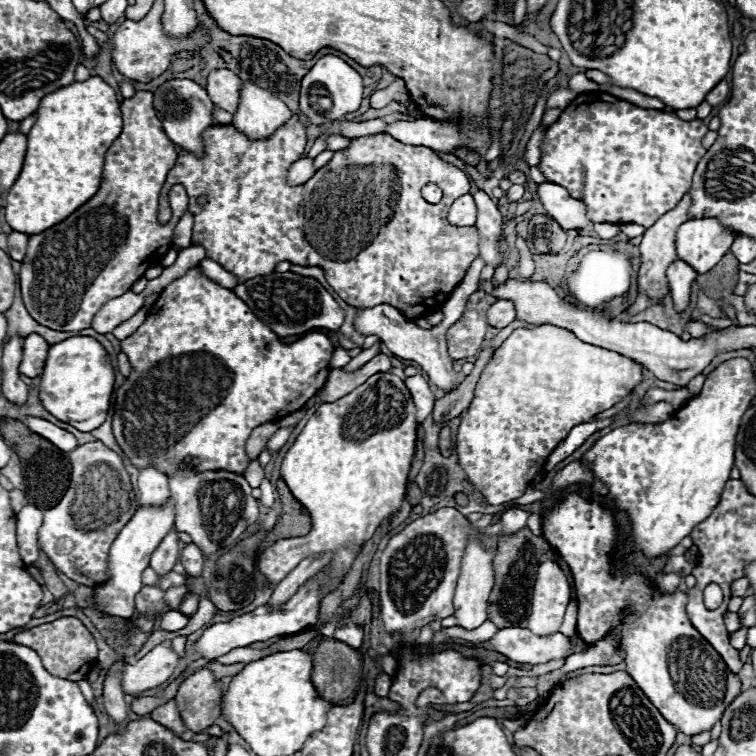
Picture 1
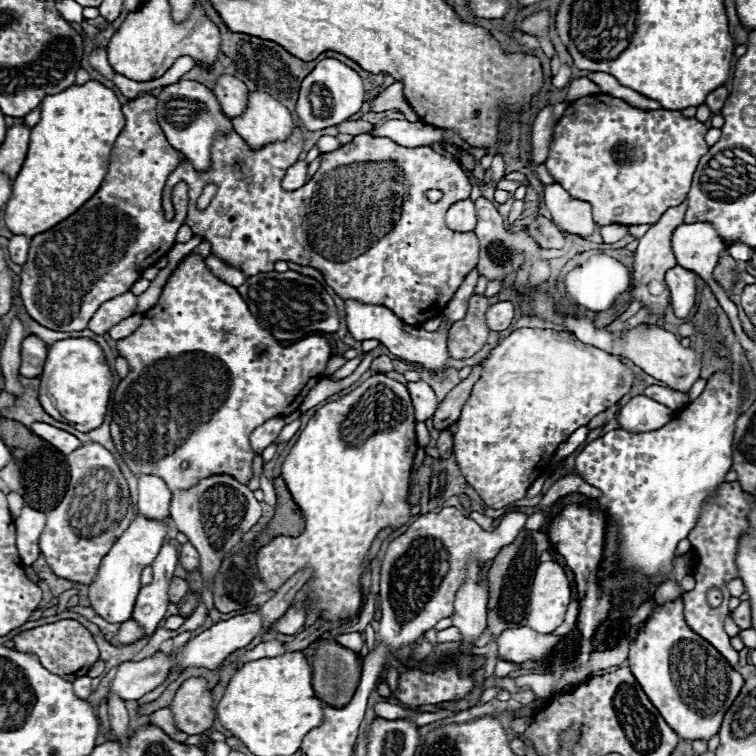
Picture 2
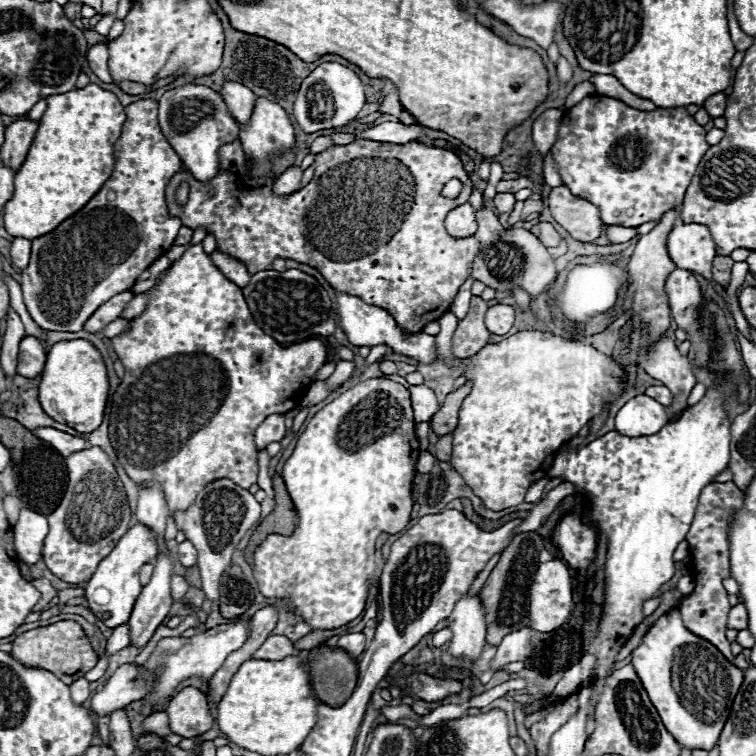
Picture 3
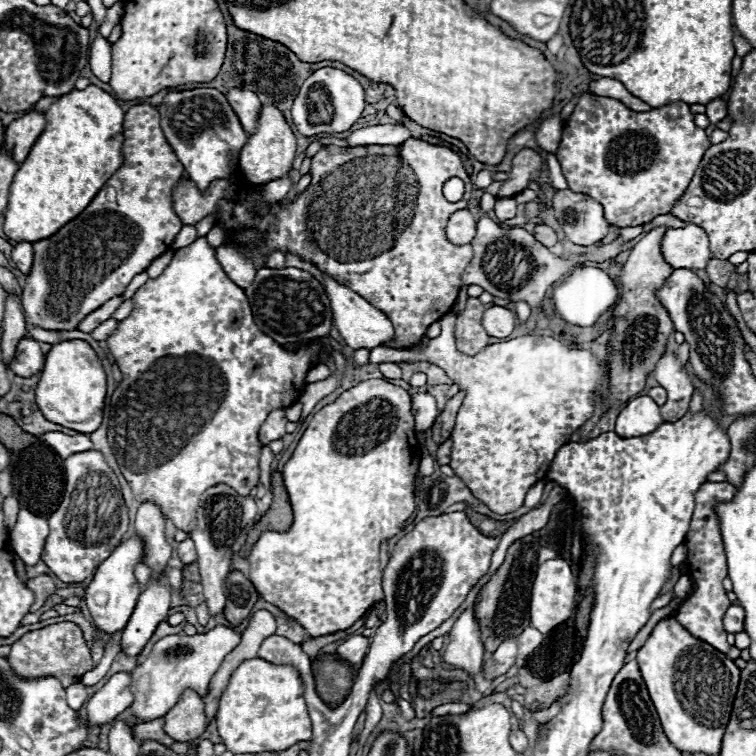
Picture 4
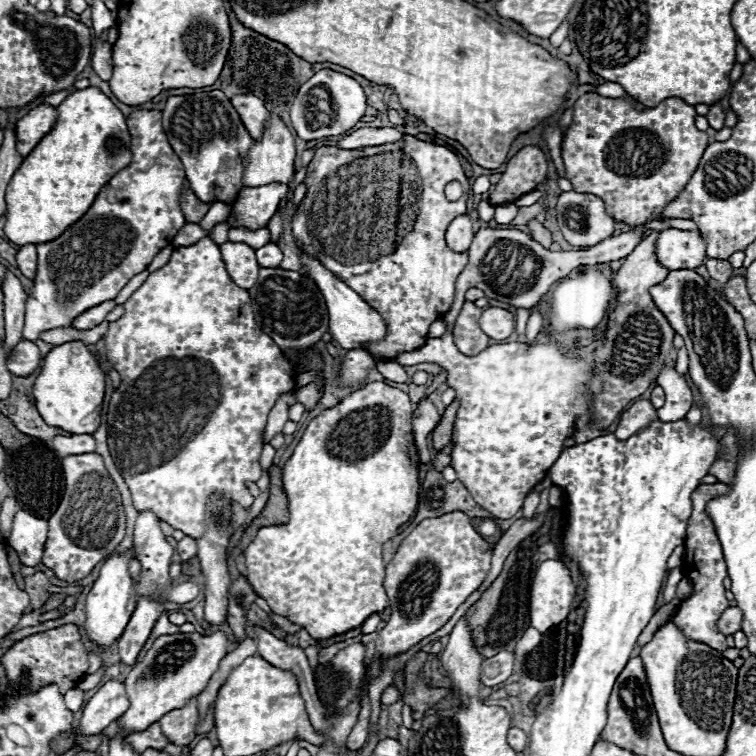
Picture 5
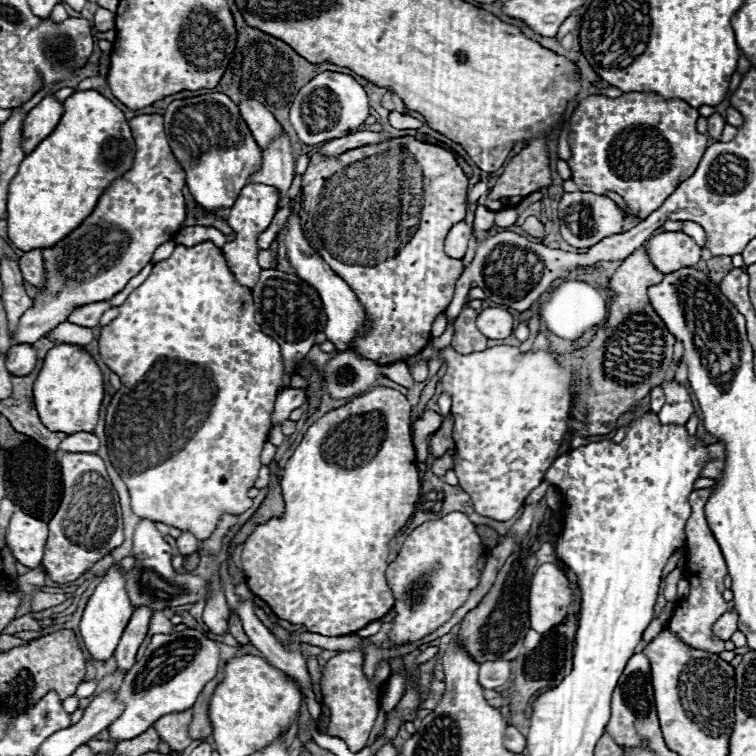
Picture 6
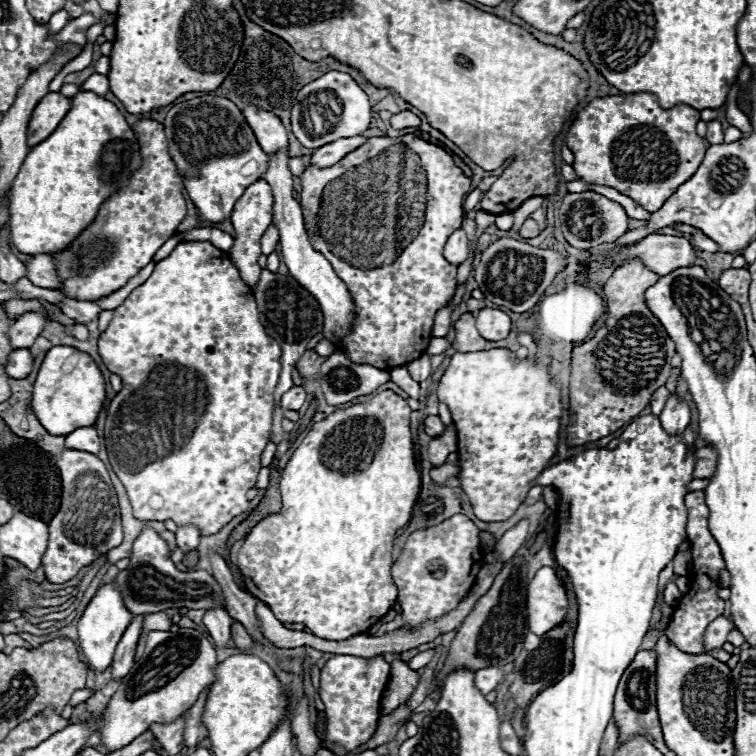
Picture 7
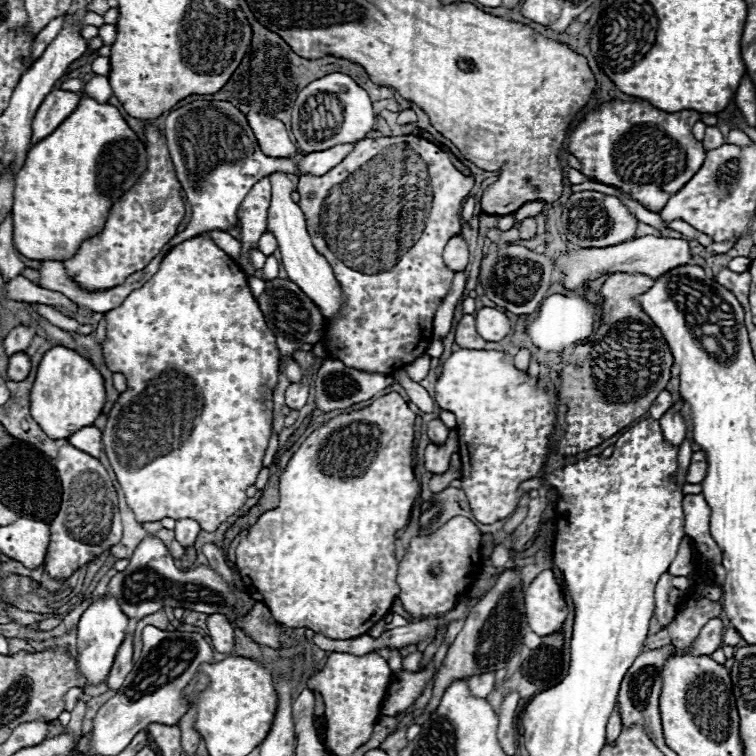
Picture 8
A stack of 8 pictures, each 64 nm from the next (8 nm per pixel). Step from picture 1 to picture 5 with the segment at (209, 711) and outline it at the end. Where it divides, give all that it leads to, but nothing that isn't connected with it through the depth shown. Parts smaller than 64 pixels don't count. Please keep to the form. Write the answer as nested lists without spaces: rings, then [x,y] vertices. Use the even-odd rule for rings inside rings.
[[[192,698],[184,708],[172,710],[158,720],[162,734],[176,746],[188,746],[196,738],[196,724],[198,724],[198,708],[196,698]]]

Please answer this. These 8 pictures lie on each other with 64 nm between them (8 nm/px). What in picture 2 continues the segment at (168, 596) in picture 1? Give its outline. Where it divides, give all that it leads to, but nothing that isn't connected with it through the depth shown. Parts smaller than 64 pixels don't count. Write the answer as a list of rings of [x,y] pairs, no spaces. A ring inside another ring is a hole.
[[[174,576],[172,582],[170,582],[170,602],[178,604],[186,594],[188,594],[188,584],[186,584],[186,580]]]

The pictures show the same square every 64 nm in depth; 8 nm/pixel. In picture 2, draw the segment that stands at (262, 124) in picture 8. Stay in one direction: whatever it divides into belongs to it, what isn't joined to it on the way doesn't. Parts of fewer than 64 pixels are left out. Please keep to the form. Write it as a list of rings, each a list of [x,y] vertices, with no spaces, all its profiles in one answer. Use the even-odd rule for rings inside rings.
[[[222,74],[216,80],[216,86],[212,88],[212,92],[216,94],[216,98],[222,104],[222,110],[228,118],[238,118],[240,114],[244,114],[246,104],[248,104],[248,94],[250,90],[234,76]]]

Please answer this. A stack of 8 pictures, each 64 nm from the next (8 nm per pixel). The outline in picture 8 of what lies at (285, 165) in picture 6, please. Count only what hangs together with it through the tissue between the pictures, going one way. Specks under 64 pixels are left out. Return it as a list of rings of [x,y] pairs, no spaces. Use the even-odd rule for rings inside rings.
[[[274,172],[268,176],[270,184],[272,184],[272,204],[268,210],[268,232],[272,232],[278,240],[278,248],[282,254],[282,264],[288,272],[288,280],[296,282],[304,294],[308,294],[308,298],[312,298],[312,302],[316,302],[316,306],[322,310],[322,314],[326,318],[334,316],[340,308],[342,308],[342,290],[334,278],[334,272],[330,268],[330,264],[326,262],[326,258],[322,254],[318,254],[310,242],[310,236],[306,232],[306,222],[304,222],[304,214],[300,210],[300,206],[290,198],[292,190],[292,182],[288,180],[288,176],[284,172]]]

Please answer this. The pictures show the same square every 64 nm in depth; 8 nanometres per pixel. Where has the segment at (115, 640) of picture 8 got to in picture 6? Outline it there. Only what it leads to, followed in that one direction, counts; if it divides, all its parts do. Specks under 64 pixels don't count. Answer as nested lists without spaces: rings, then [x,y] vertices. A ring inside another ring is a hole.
[[[114,564],[106,570],[102,582],[96,586],[94,594],[90,596],[90,600],[86,604],[84,616],[80,620],[80,636],[94,662],[106,662],[112,658],[116,644],[120,642],[120,636],[122,636],[132,612],[134,612],[134,606],[130,604],[126,588],[124,588],[124,572],[118,564]]]

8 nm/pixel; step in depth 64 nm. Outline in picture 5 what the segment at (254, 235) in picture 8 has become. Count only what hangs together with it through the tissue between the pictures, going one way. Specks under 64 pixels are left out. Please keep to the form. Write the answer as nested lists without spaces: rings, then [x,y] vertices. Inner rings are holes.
[[[268,184],[268,186],[244,186],[238,200],[232,206],[228,224],[232,228],[260,230],[266,228],[270,218],[276,214],[280,200],[286,196],[288,186]],[[226,242],[220,244],[220,252],[232,280],[240,288],[252,288],[256,284],[256,274],[260,270],[254,254],[256,250],[244,242],[236,242],[236,244]]]

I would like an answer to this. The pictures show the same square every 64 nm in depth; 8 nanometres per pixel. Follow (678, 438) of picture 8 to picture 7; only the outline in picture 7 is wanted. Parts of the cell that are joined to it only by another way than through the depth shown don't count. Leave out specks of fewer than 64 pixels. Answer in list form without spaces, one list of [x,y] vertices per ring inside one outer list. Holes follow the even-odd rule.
[[[670,396],[670,400],[666,402],[666,406],[660,414],[660,422],[668,434],[672,434],[672,436],[682,434],[690,424],[690,410],[688,410],[686,402],[678,402],[676,396]]]

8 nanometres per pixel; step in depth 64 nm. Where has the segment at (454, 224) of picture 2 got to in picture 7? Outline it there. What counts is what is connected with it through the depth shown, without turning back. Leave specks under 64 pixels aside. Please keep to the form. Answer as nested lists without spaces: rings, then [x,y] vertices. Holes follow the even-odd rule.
[[[458,228],[444,246],[444,258],[454,266],[460,266],[468,258],[468,238],[462,228]]]

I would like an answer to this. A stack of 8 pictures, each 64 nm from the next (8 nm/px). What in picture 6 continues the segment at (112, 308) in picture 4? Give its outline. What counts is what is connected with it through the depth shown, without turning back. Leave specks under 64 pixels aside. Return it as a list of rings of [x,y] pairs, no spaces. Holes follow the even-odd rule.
[[[92,302],[92,304],[88,304],[88,306],[78,306],[78,308],[72,310],[72,314],[68,316],[68,322],[80,324],[80,326],[86,326],[86,328],[98,326],[100,316],[102,316],[108,308],[110,308],[108,302]]]

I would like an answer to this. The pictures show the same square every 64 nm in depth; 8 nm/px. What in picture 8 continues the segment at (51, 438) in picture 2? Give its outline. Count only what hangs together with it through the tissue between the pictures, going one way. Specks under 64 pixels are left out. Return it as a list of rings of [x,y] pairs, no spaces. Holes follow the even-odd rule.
[[[86,426],[78,432],[74,432],[68,442],[76,446],[78,450],[84,450],[86,454],[92,454],[94,458],[100,458],[102,454],[102,432],[96,426]]]

